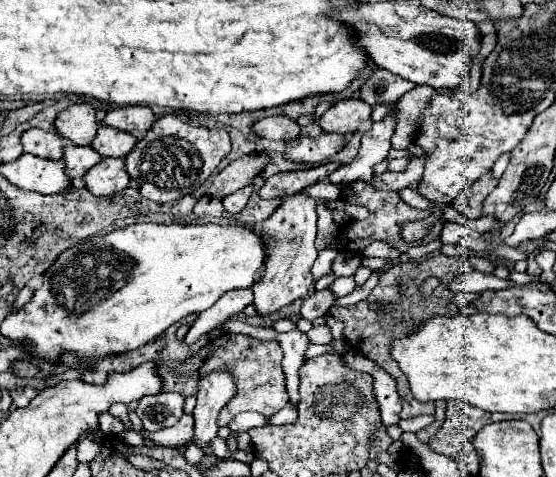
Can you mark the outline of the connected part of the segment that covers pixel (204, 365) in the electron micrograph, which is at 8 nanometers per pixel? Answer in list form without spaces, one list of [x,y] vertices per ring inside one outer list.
[[[222,335],[214,341],[208,341],[192,359],[184,361],[178,367],[178,371],[206,375],[214,369],[220,369],[220,365],[222,365],[236,375],[238,393],[220,411],[220,417],[218,417],[218,425],[224,427],[234,419],[234,415],[238,415],[242,411],[258,411],[258,413],[270,417],[288,403],[288,393],[286,393],[280,361],[282,361],[282,349],[280,349],[278,341],[260,341],[260,339],[254,339],[248,335]]]

